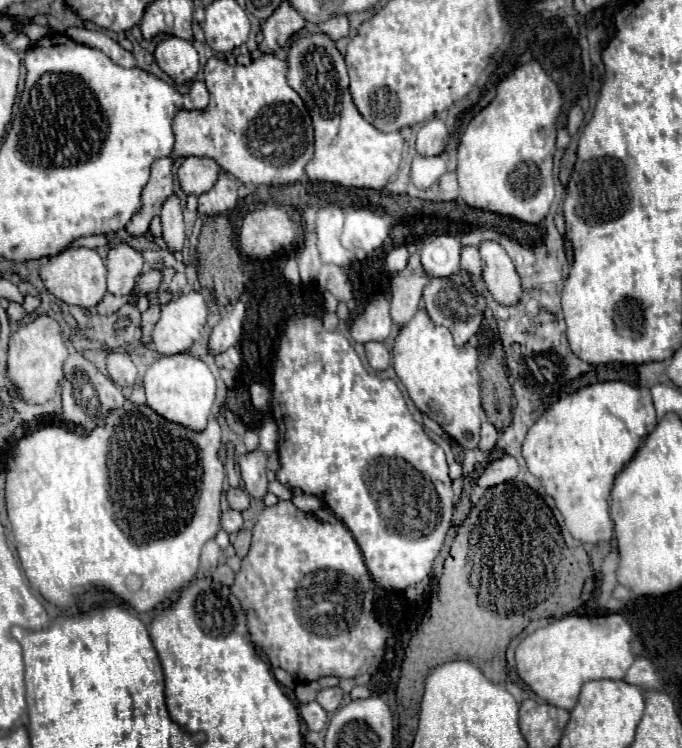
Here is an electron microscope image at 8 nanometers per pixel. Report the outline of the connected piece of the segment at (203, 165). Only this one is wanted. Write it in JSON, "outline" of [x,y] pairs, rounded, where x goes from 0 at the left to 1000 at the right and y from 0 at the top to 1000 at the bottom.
{"outline":[[[290,209],[270,211],[258,230],[264,251],[273,259],[287,259],[287,262],[305,257],[314,249],[320,233],[323,222],[311,211],[290,211]]]}

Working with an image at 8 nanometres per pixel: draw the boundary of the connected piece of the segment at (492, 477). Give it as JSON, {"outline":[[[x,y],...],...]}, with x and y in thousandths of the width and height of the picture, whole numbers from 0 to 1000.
{"outline":[[[736,610],[713,623],[710,634],[701,639],[701,650],[718,652],[745,642],[754,642],[760,634],[760,615],[754,610]]]}

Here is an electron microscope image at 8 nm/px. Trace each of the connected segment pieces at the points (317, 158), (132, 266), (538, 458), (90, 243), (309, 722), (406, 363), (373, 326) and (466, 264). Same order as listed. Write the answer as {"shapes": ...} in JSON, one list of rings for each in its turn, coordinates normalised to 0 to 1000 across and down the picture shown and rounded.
{"shapes":[[[[478,45],[446,48],[425,61],[422,112],[443,128],[460,163],[463,203],[449,222],[449,235],[460,243],[487,243],[507,251],[560,254],[584,227],[592,187],[587,176],[563,179],[528,155],[510,120],[504,75]]],[[[176,324],[161,332],[158,345],[158,390],[167,396],[188,396],[208,366],[208,340],[191,326]]],[[[915,511],[850,519],[809,540],[777,572],[765,599],[774,628],[812,666],[845,722],[874,727],[897,719],[900,701],[891,687],[891,666],[900,639],[959,572],[962,551],[953,521],[927,519]]],[[[126,316],[126,318],[114,318],[109,321],[103,329],[126,329],[126,332],[144,332],[144,329],[155,329],[161,321],[155,316]]],[[[452,939],[452,941],[443,941],[440,944],[440,955],[449,965],[449,971],[460,979],[469,979],[478,965],[481,965],[481,955],[475,952],[475,947],[466,941],[466,939]]],[[[613,414],[581,449],[578,495],[616,551],[642,564],[677,599],[701,596],[710,548],[704,543],[701,471],[695,463],[672,465],[657,439],[639,436],[622,414]]],[[[551,396],[540,404],[534,420],[519,428],[513,447],[516,455],[525,460],[540,457],[563,457],[575,444],[575,428],[572,428],[572,404],[566,396]]],[[[683,329],[674,342],[677,342],[674,353],[677,353],[677,358],[680,358],[689,369],[698,369],[698,372],[707,369],[707,348],[704,348],[704,340],[701,340],[698,332]]]]}

